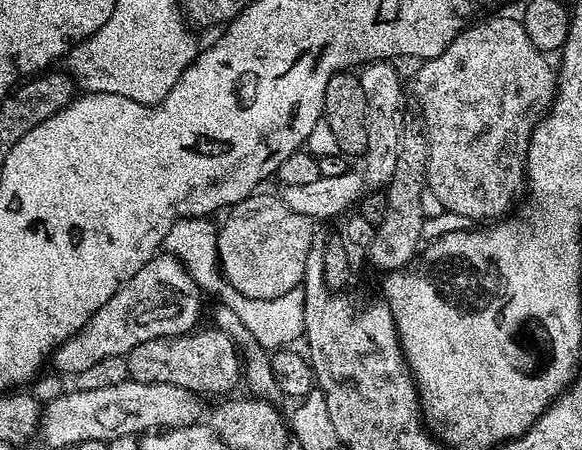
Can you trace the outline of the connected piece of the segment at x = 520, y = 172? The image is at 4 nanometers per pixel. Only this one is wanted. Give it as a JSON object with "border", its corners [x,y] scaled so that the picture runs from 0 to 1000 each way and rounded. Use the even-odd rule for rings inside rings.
{"border":[[[842,38],[837,47],[809,53],[787,76],[787,84],[771,100],[753,127],[741,127],[727,133],[725,144],[711,162],[711,182],[703,182],[701,198],[718,222],[718,233],[725,240],[725,260],[732,267],[729,298],[732,302],[734,327],[739,331],[739,349],[734,353],[732,409],[737,427],[746,427],[746,438],[773,473],[782,473],[787,482],[809,482],[809,493],[835,496],[844,487],[863,487],[878,471],[883,444],[890,436],[895,440],[900,429],[904,407],[904,338],[911,324],[911,302],[926,269],[945,249],[945,236],[952,231],[952,218],[959,202],[960,164],[945,147],[947,129],[931,118],[907,87],[907,69],[900,69],[895,44],[883,38]]]}

